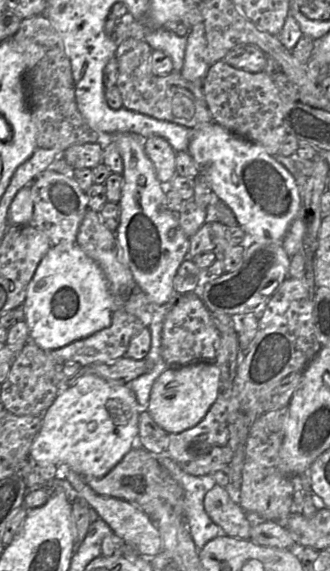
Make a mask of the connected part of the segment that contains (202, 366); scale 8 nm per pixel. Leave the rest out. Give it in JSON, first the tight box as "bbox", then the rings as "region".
{"bbox":[148,361,221,433],"region":[[[198,361],[170,367],[153,384],[148,413],[167,433],[181,433],[203,420],[220,392],[221,371],[215,362]]]}

